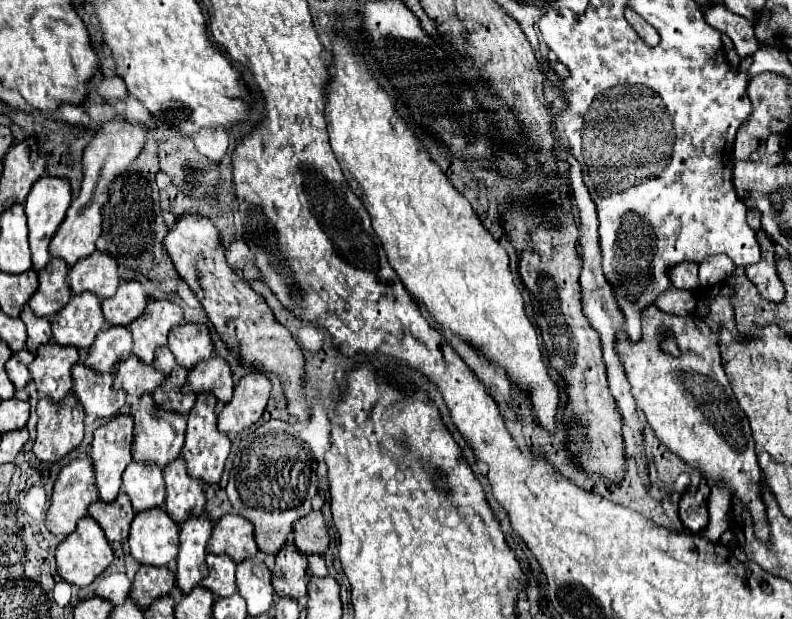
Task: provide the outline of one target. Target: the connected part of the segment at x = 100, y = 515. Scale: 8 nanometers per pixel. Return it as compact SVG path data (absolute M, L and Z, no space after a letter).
M120 493L116 501L104 503L96 501L88 509L90 517L96 519L96 523L104 529L106 539L112 541L124 541L130 531L130 523L134 519L134 509L130 505L130 497L126 493Z

